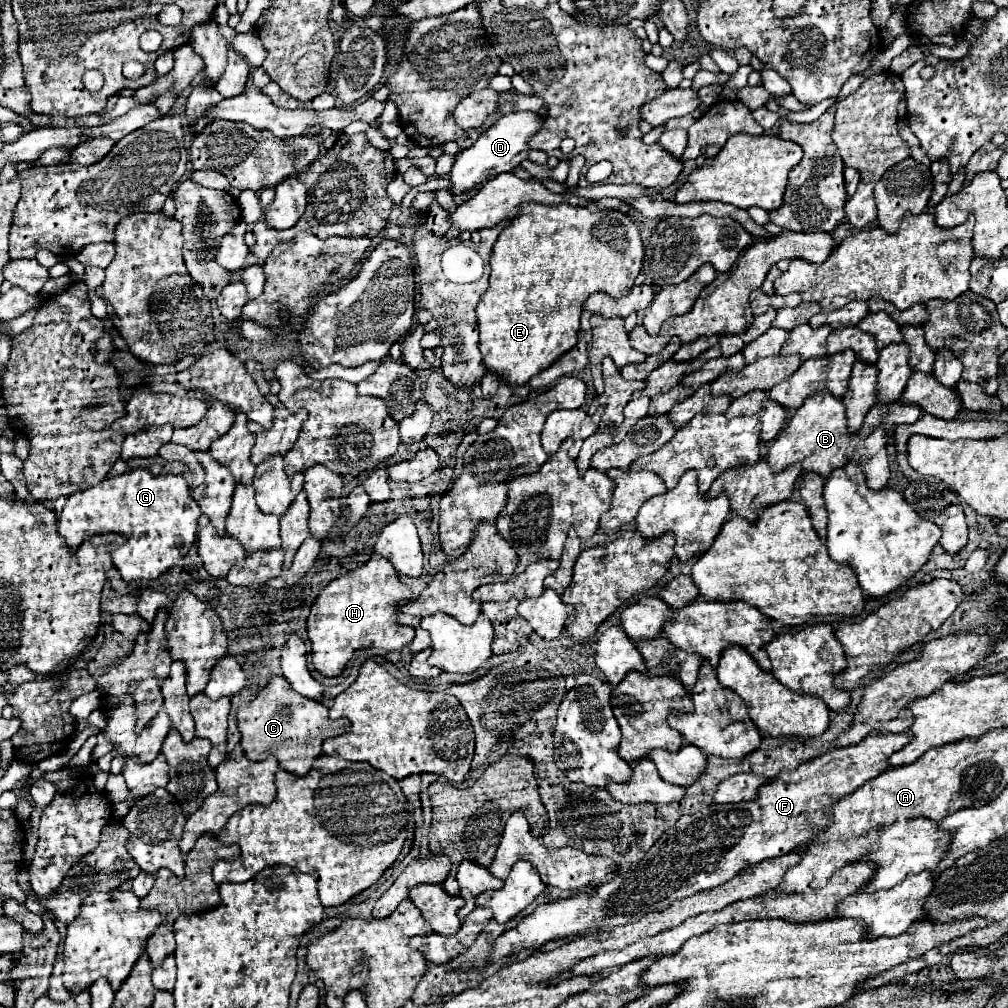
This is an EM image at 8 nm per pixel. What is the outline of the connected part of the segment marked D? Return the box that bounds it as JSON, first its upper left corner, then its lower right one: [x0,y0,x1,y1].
[450,112,546,194]

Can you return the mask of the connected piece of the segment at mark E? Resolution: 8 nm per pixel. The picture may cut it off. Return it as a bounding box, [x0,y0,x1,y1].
[476,206,642,386]

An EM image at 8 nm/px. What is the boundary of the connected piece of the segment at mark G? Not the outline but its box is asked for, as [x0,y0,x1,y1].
[58,468,202,582]

